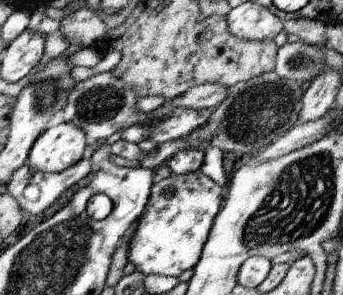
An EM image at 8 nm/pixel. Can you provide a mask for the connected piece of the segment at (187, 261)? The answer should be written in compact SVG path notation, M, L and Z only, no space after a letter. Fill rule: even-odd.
M201 169L186 175L171 174L168 178L154 183L147 207L144 208L140 221L137 221L138 226L130 239L127 261L145 276L156 274L178 278L182 272L193 269L203 255L203 248L210 239L211 228L214 227L215 220L223 209L223 203L222 188ZM166 189L170 189L172 195L162 195L162 191Z

